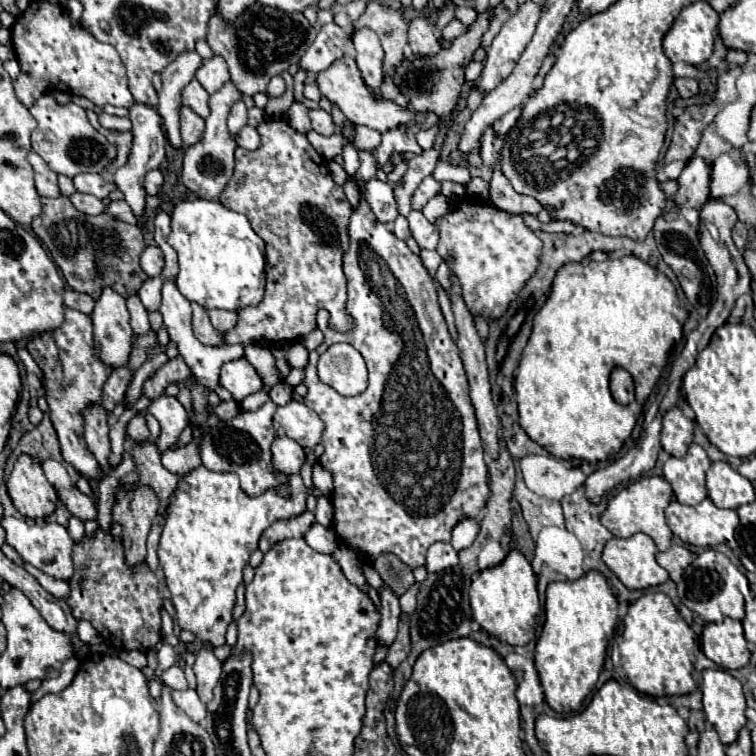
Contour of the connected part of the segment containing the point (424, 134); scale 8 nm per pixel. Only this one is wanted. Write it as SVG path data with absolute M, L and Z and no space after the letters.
M439 120L433 127L429 128L426 131L420 130L416 134L417 142L423 150L427 150L433 145L436 134L439 131L438 124L439 124Z

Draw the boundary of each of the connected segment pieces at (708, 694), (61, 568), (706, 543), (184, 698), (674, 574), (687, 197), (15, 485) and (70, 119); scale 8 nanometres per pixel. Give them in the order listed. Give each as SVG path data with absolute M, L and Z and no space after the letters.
M703 670L703 712L715 726L721 742L733 744L739 730L747 724L745 696L741 682L727 670Z
M3 518L1 526L7 532L7 544L19 552L23 562L29 562L37 570L41 570L57 580L67 582L73 578L73 560L71 560L73 540L65 526L61 526L59 522L47 522L45 526L37 526L33 522L29 524L25 518Z
M705 498L697 506L685 506L685 504L673 500L665 508L665 516L667 516L667 524L669 524L671 532L677 534L685 544L703 546L703 548L713 548L713 546L719 546L719 544L726 544L736 553L740 550L739 543L735 538L735 530L740 525L737 512L717 508L709 498Z
M175 690L173 700L193 722L203 722L205 720L205 716L207 716L205 704L199 700L195 690L183 690L183 692Z
M673 544L669 550L657 552L657 562L669 572L673 582L679 582L683 576L683 570L693 562L693 554L685 546Z
M691 158L677 178L679 190L673 196L679 208L701 208L709 200L711 166L703 158Z
M21 454L7 480L9 496L15 508L27 518L47 518L57 508L57 490L49 484L41 470L41 462L29 454Z
M43 94L39 100L33 102L29 110L37 120L37 128L31 134L31 146L53 172L69 178L81 172L101 172L117 156L115 146L89 124L87 114L81 106L73 102L59 104L49 94Z

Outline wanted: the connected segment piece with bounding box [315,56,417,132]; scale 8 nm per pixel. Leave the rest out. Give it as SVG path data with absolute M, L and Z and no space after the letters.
M339 58L335 60L327 70L319 72L315 78L315 84L321 92L321 96L325 96L329 102L333 102L335 106L339 106L339 110L353 122L353 124L363 124L367 128L385 132L391 130L393 126L399 124L407 124L407 126L415 126L415 114L409 108L401 108L397 104L393 104L391 100L381 98L381 102L373 102L373 96L369 94L369 88L365 86L365 82L361 82L361 74L357 70L357 64L353 58Z

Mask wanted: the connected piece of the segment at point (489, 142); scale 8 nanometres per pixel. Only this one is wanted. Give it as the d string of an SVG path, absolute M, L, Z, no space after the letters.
M489 128L485 134L483 134L483 140L481 140L481 158L483 158L483 164L489 166L489 168L497 168L497 156L495 156L495 150L493 150L493 140L495 140L495 132Z

